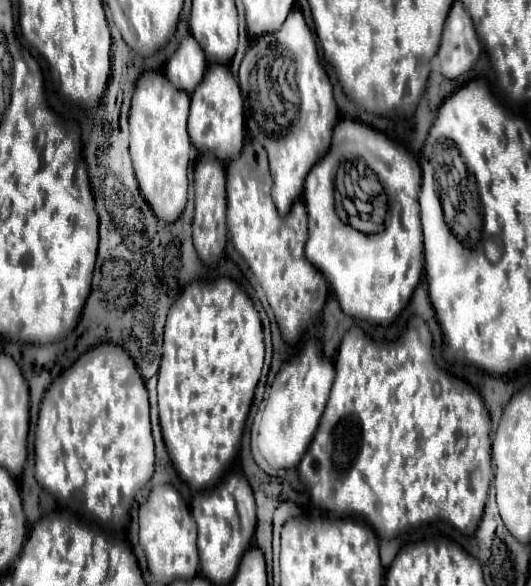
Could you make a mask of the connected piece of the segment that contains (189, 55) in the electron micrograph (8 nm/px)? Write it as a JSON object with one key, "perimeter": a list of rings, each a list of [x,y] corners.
{"perimeter":[[[187,33],[185,39],[179,43],[177,51],[173,53],[173,57],[167,61],[165,75],[175,87],[191,93],[203,79],[205,69],[207,59],[201,45],[195,41],[191,33]]]}

